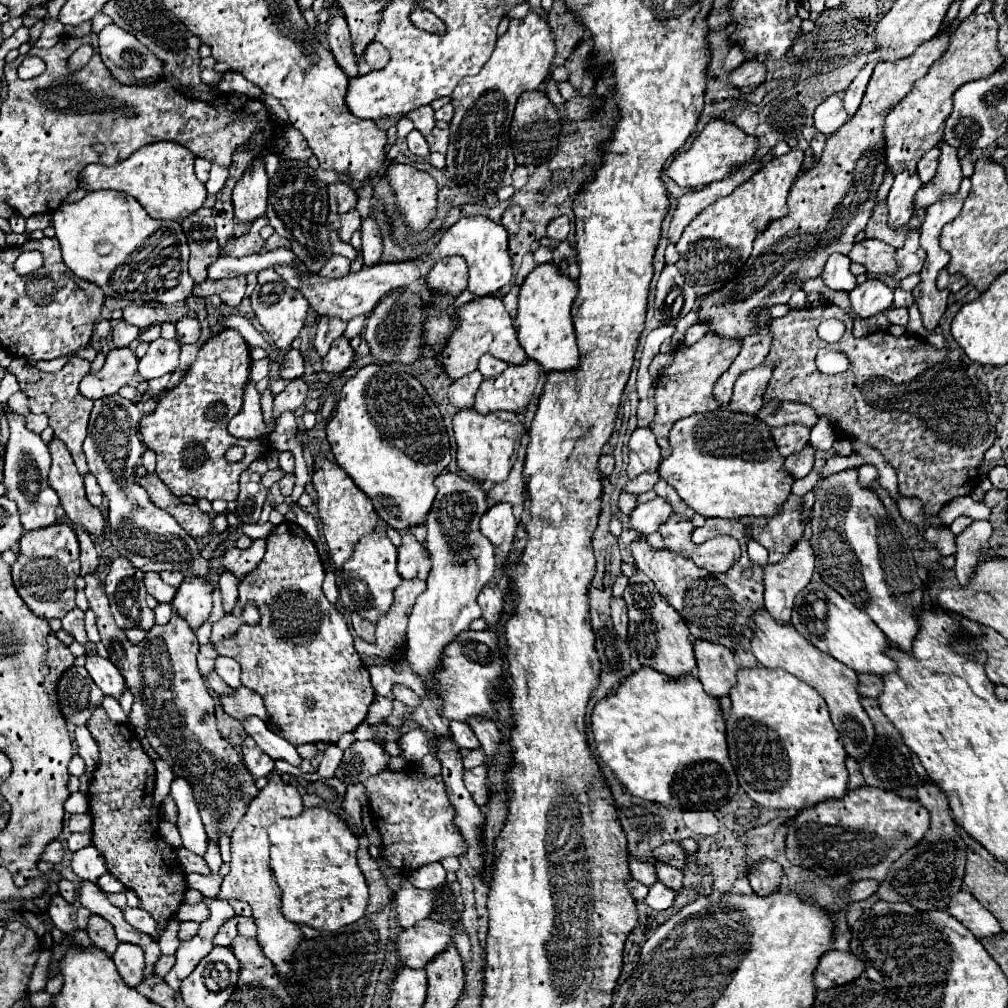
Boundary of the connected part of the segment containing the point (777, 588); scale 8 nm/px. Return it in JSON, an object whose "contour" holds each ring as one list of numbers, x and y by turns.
{"contour":[[798,540,796,548,774,566,764,566,764,608,780,622,790,622,794,598,806,588,814,574,814,552,808,540]]}

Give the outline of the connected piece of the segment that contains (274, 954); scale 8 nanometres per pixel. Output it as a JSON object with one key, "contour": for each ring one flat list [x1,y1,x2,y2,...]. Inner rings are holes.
{"contour":[[278,774,270,776,270,782,266,788,260,790,260,794,250,802,244,818,238,822,238,826,232,832,232,862,230,862,230,874,222,882,222,890,218,894,220,900,244,900,250,904,254,914,254,924,258,926,258,942,262,946,264,956,274,962,280,974,290,984,296,984,296,976,292,976,292,952,296,952,296,944,304,940,300,926,288,922,280,912,280,888,276,884,276,878,270,870,270,840,268,840,268,826,274,824,280,818,292,818,298,816,304,810,302,798,294,786,288,786,280,780]]}

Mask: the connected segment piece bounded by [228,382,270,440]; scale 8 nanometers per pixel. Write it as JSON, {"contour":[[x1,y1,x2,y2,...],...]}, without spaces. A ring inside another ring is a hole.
{"contour":[[254,382,246,384,244,392,244,406,240,414,228,424,228,430,232,436,244,438,244,440,268,440,268,430,262,418,260,410,260,394,254,388]]}

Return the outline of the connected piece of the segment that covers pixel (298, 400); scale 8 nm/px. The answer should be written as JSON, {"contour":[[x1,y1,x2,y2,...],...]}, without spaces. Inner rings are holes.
{"contour":[[302,378,288,382,286,390,280,392,280,394,274,398,274,414,276,414,276,418,278,418,280,412,284,412,284,410,294,412,294,410,298,410,300,406,304,406,306,398,308,398,308,384,306,384]]}

